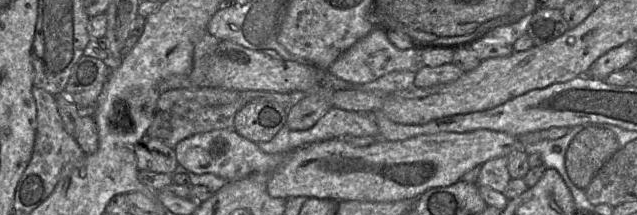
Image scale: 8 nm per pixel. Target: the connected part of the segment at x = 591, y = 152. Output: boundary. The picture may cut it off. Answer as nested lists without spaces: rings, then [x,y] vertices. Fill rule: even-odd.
[[[586,128],[571,141],[565,167],[575,186],[585,190],[599,169],[620,149],[616,135],[602,128]]]

